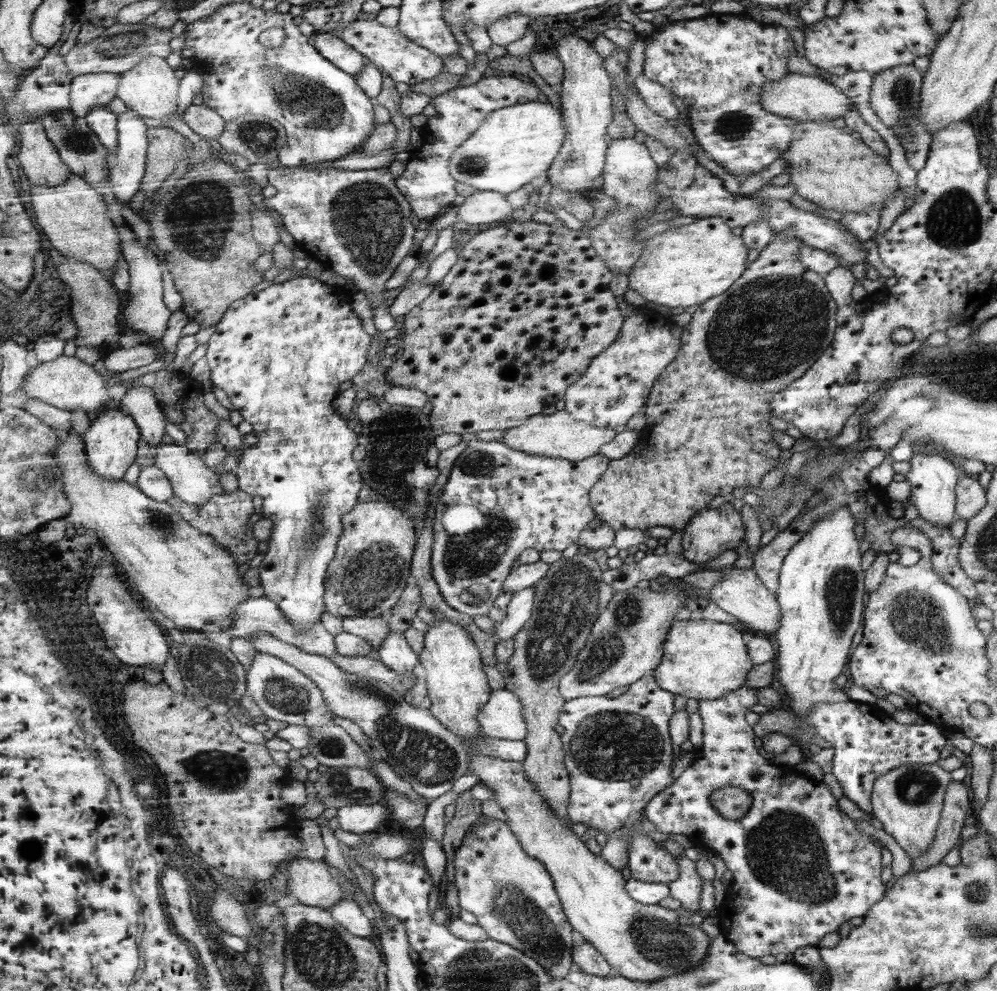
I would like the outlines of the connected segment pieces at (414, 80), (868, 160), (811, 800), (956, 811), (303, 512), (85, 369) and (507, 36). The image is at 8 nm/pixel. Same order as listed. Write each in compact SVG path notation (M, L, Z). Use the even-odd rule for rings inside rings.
M376 19L353 20L347 25L336 27L333 32L345 44L363 54L368 62L386 74L391 74L394 82L406 82L410 86L438 76L445 68L441 56L414 42L400 32L398 26L387 27Z
M832 121L797 122L791 148L782 158L786 161L784 173L790 174L796 194L822 209L846 214L864 213L876 205L884 208L888 195L899 189L898 174L889 162L860 138L835 128Z
M743 687L738 689L738 691L733 691L728 693L723 698L717 698L716 700L701 700L699 701L699 715L703 720L703 742L699 749L697 749L697 758L702 758L704 762L693 762L689 765L686 771L677 778L677 782L673 782L667 790L659 792L647 804L645 807L644 814L647 816L649 822L653 822L656 825L657 830L660 832L668 832L670 834L684 834L690 839L695 845L704 846L706 849L712 849L724 862L726 863L727 868L732 872L732 884L728 886L729 891L727 894L727 900L722 903L722 905L717 908L718 915L717 917L720 920L718 926L720 927L721 933L724 937L727 937L729 941L732 941L732 944L736 945L736 950L739 950L741 953L746 953L748 956L756 957L757 959L760 956L766 956L767 954L772 954L774 956L784 954L794 954L796 950L802 947L819 947L818 942L830 934L830 932L836 932L844 922L849 922L854 916L865 917L867 912L875 906L876 903L879 903L880 900L884 899L884 890L886 886L882 884L882 864L880 864L880 858L882 858L882 852L880 848L874 844L874 838L870 838L870 835L860 834L856 830L856 822L852 822L852 819L849 817L846 818L840 808L838 808L838 802L836 798L830 794L830 787L824 782L818 782L818 779L812 779L806 775L801 774L796 776L796 774L790 774L784 770L784 766L778 768L770 764L768 760L764 760L756 746L754 746L754 732L752 732L752 727L750 724L746 724L744 716L748 712L752 712L752 708L756 706L756 702L759 701L759 698L756 697L758 689ZM727 786L735 786L743 789L748 789L748 792L751 792L753 796L753 804L747 814L743 816L740 820L726 820L719 812L716 812L716 809L711 805L711 792L713 790L724 788Z
M954 781L947 786L943 800L943 812L936 839L924 850L922 856L912 858L910 871L925 871L928 867L942 862L942 858L960 843L960 831L964 828L968 808L970 808L970 789L963 781Z
M307 276L292 278L282 284L272 284L269 288L253 292L236 303L232 303L227 314L220 319L216 325L216 331L211 334L208 341L206 360L210 367L210 378L213 386L222 388L228 395L234 410L238 411L246 422L253 426L253 431L258 437L258 442L244 451L243 457L237 464L234 473L239 482L239 489L252 496L262 498L262 514L273 522L273 531L269 538L268 550L264 554L264 560L260 563L260 584L264 588L264 597L276 601L280 612L288 618L288 622L300 631L310 630L314 624L320 624L321 616L325 612L326 602L323 596L326 594L326 578L331 560L335 558L336 547L338 547L339 536L343 534L342 516L352 510L358 503L358 492L362 488L362 480L358 476L358 462L354 460L353 450L358 446L356 432L340 420L340 415L332 409L332 401L338 396L338 386L346 380L352 380L362 366L366 364L366 350L371 346L370 334L364 332L362 320L354 314L350 302L352 302L351 291L344 286L329 286L320 280Z
M66 355L57 356L52 362L40 362L36 367L31 367L30 372L25 376L22 392L28 398L37 398L46 404L55 406L62 410L84 410L91 416L100 415L104 406L110 404L110 394L106 388L106 380L96 372L87 361L79 357Z
M510 13L488 25L487 32L494 44L505 47L510 42L524 38L530 21L528 15Z

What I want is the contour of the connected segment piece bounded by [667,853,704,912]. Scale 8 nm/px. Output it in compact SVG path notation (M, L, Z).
M684 853L676 857L679 864L679 876L674 882L667 884L670 897L681 902L681 909L686 911L702 909L703 877L696 874L696 864Z

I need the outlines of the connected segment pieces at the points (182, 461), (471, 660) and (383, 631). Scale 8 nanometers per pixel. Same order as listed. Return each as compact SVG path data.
M170 438L155 449L155 465L171 480L175 496L187 504L206 504L216 494L225 492L218 474L199 455L186 448L186 445L176 445Z
M436 613L435 617L436 622L426 630L425 646L419 655L419 668L426 678L428 698L432 703L429 711L459 737L473 741L476 737L484 737L479 733L475 716L491 698L488 678L482 670L482 656L466 628L446 620L442 613Z
M354 616L354 618L341 618L342 630L352 635L364 638L370 646L370 658L378 660L378 648L384 644L384 640L390 634L390 626L384 618L364 618L364 616Z

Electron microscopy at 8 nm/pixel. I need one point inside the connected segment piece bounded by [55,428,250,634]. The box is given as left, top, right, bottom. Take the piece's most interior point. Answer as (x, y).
(185, 574)

